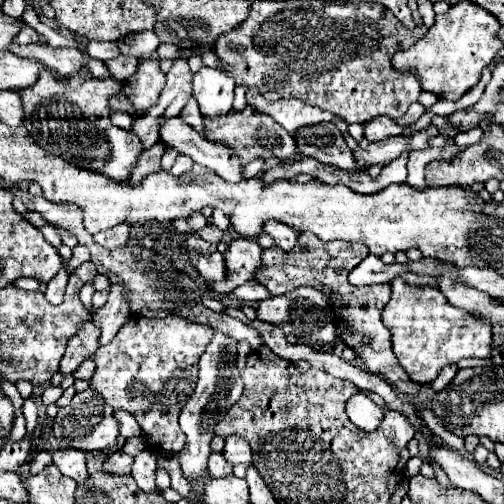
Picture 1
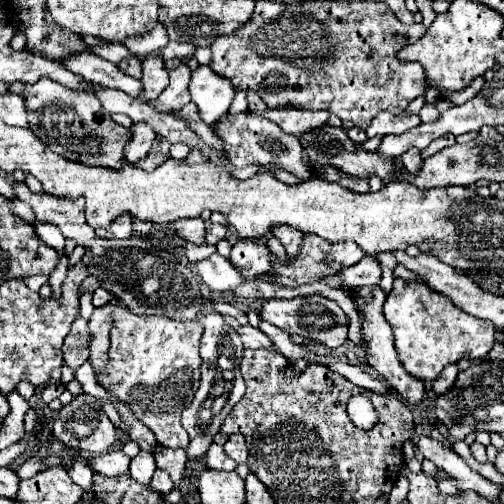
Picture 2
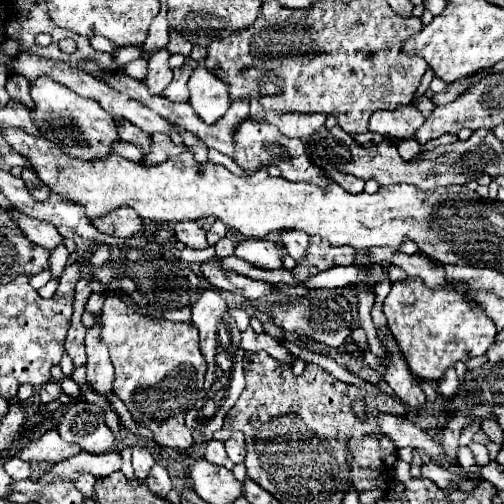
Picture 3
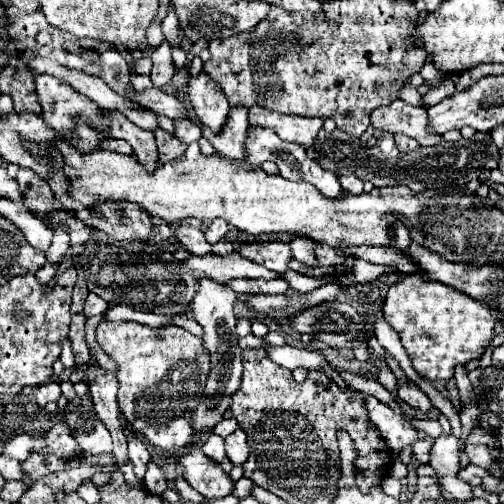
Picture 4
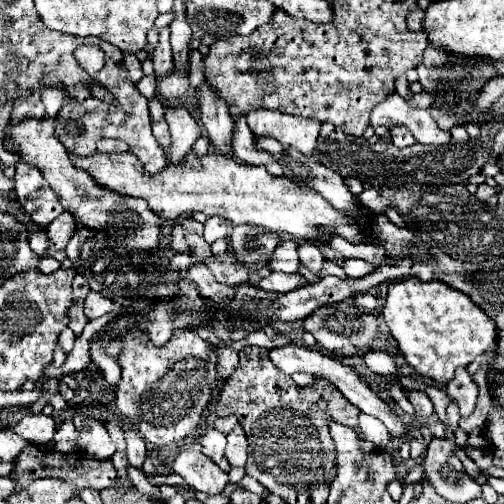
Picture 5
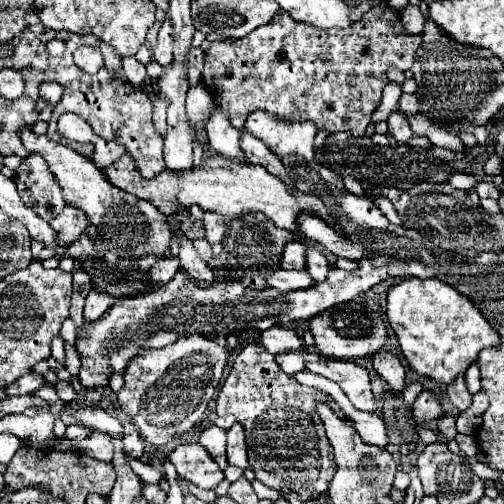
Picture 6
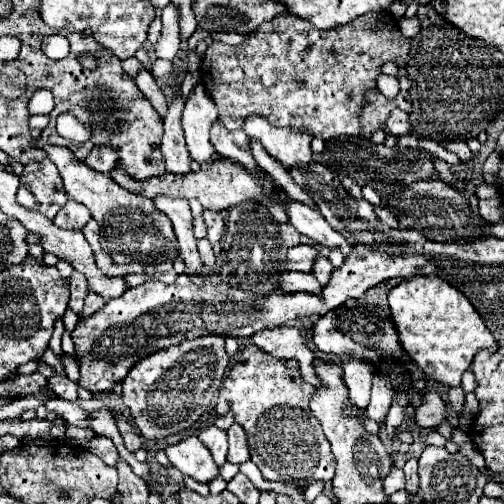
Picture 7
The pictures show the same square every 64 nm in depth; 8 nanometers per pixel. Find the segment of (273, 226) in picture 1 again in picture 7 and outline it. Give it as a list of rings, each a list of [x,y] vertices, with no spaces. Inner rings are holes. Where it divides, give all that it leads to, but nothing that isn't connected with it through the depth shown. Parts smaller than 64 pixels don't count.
[[[316,256],[316,264],[312,266],[312,274],[316,276],[316,280],[322,284],[322,286],[326,286],[328,284],[328,280],[330,280],[330,274],[332,274],[332,264],[330,264],[330,260],[326,258],[326,256]]]

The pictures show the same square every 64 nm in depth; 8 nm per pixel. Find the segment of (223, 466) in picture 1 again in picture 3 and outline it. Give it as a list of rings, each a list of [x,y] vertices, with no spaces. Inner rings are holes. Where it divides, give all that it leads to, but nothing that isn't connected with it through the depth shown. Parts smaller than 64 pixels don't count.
[[[210,440],[210,442],[208,442],[208,446],[206,446],[206,456],[204,456],[204,458],[206,458],[208,462],[216,464],[216,466],[224,466],[224,468],[228,468],[228,470],[234,468],[232,460],[228,460],[228,456],[226,456],[224,444],[218,442],[218,440]]]

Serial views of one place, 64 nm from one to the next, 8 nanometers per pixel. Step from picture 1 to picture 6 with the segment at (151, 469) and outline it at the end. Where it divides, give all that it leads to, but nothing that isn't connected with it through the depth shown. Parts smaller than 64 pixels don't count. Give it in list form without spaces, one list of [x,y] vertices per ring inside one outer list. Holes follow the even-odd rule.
[[[124,422],[124,450],[130,458],[140,458],[144,454],[144,442],[140,438],[140,434],[136,432],[136,428],[130,424],[130,422]]]

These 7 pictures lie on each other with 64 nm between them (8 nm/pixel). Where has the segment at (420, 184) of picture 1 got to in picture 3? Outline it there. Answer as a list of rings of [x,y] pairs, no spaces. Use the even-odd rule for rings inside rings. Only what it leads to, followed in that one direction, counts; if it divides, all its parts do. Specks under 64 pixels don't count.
[[[402,140],[398,146],[398,152],[406,162],[412,162],[420,152],[420,144],[416,144],[416,140]]]

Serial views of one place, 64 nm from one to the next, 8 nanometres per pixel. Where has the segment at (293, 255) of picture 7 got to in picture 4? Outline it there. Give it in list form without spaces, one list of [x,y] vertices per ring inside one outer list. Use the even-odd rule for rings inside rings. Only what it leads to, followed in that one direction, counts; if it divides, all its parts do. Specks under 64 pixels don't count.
[[[250,242],[240,246],[238,254],[276,272],[284,272],[292,260],[290,246],[286,242]]]

